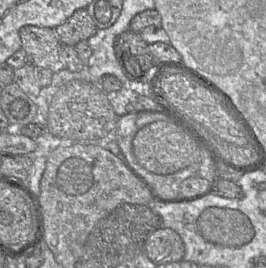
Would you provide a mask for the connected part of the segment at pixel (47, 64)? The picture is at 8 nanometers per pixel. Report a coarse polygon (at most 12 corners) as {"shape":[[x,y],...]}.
{"shape":[[23,26],[22,49],[32,65],[65,68],[55,29]]}

